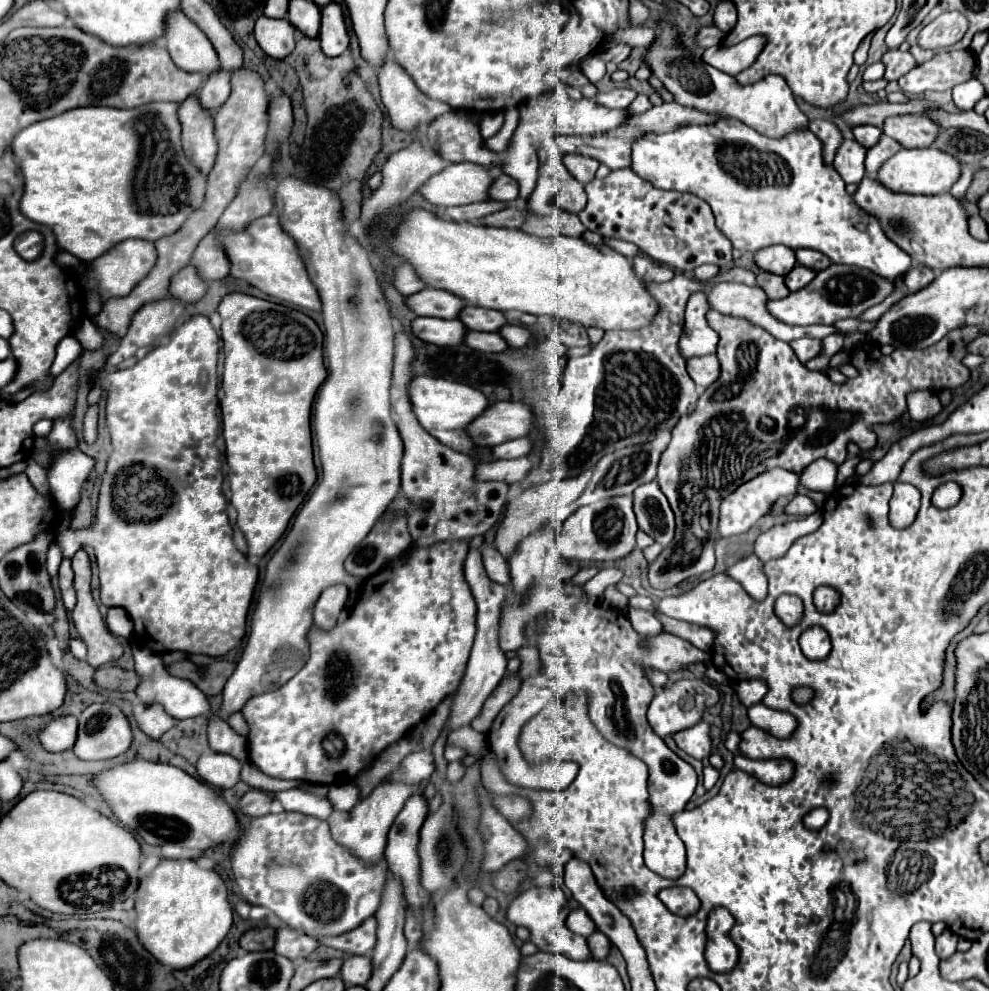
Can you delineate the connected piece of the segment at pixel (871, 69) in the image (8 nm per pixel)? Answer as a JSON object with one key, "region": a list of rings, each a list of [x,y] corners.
{"region":[[[881,61],[874,63],[866,68],[863,73],[862,80],[865,81],[875,81],[877,79],[882,79],[884,75],[884,65]]]}

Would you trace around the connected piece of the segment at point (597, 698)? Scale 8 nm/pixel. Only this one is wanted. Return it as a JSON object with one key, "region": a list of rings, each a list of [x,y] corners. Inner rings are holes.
{"region":[[[547,578],[531,588],[525,596],[527,600],[517,606],[511,604],[511,596],[505,600],[501,612],[499,644],[503,652],[519,650],[523,646],[535,646],[539,650],[543,666],[537,676],[521,684],[519,694],[503,706],[487,734],[489,748],[497,756],[503,776],[511,784],[523,788],[551,792],[565,790],[579,772],[579,768],[575,768],[577,764],[543,762],[539,766],[531,766],[523,758],[521,750],[515,748],[515,742],[519,740],[523,726],[549,702],[565,700],[571,692],[587,694],[591,722],[595,724],[599,734],[603,734],[607,742],[619,748],[629,748],[639,760],[647,764],[652,812],[645,821],[645,865],[665,878],[679,878],[679,874],[685,872],[685,846],[675,834],[671,816],[683,810],[691,800],[697,788],[697,772],[691,764],[669,750],[667,744],[651,730],[645,717],[655,696],[655,688],[645,668],[671,674],[677,670],[685,670],[691,664],[705,662],[707,654],[697,650],[691,642],[673,634],[661,634],[651,640],[649,648],[639,648],[639,634],[633,630],[629,618],[603,600],[591,604],[583,586],[573,584],[571,580]],[[545,614],[551,614],[551,618],[543,624],[541,630],[533,632],[533,626]]]}

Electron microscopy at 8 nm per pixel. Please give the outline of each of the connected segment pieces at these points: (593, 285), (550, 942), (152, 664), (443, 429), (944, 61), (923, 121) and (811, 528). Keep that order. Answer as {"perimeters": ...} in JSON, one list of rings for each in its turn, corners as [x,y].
{"perimeters":[[[[411,210],[395,230],[391,248],[413,264],[427,286],[457,294],[471,306],[547,314],[605,332],[639,330],[659,312],[627,256],[607,246],[591,246],[583,238],[539,238],[521,230],[457,224],[427,210]]],[[[545,886],[545,888],[529,888],[515,896],[507,908],[507,920],[515,926],[525,926],[531,932],[531,942],[551,954],[565,954],[571,960],[589,960],[591,950],[587,946],[587,938],[573,934],[567,926],[567,896],[559,886]]],[[[133,646],[132,648],[135,671],[141,676],[141,684],[137,688],[137,696],[143,704],[161,704],[165,708],[165,712],[175,718],[175,720],[185,720],[185,718],[193,718],[193,716],[207,716],[211,714],[209,710],[209,700],[205,698],[205,694],[191,684],[189,680],[181,680],[181,678],[173,678],[167,674],[163,660],[157,652],[145,648],[145,646]]],[[[429,374],[417,376],[411,384],[411,404],[413,404],[413,412],[415,412],[417,420],[431,436],[435,436],[439,442],[453,448],[455,452],[461,452],[467,456],[477,454],[477,452],[473,452],[473,450],[477,450],[477,444],[471,442],[471,438],[467,434],[467,426],[489,406],[489,398],[481,390],[455,382],[455,380],[445,380],[445,378],[437,378],[437,376],[429,376]]],[[[951,50],[941,52],[933,60],[915,66],[899,78],[899,88],[907,96],[919,96],[927,90],[951,90],[953,86],[973,78],[973,52]]],[[[891,116],[883,124],[883,132],[891,138],[895,138],[903,148],[927,148],[935,142],[935,136],[939,136],[941,126],[935,124],[927,116]]],[[[811,514],[811,516],[799,516],[787,524],[777,524],[773,528],[769,528],[767,532],[763,532],[757,542],[755,542],[755,554],[763,560],[763,562],[769,562],[769,560],[775,560],[775,558],[781,558],[787,554],[789,546],[805,536],[805,534],[811,534],[817,530],[817,526],[821,526],[821,514]]]]}

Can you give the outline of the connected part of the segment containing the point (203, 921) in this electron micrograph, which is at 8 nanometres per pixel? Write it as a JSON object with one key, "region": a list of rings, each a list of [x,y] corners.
{"region":[[[161,860],[141,882],[135,902],[135,930],[139,942],[169,970],[187,970],[215,952],[229,934],[233,910],[219,874],[203,870],[195,860]]]}

